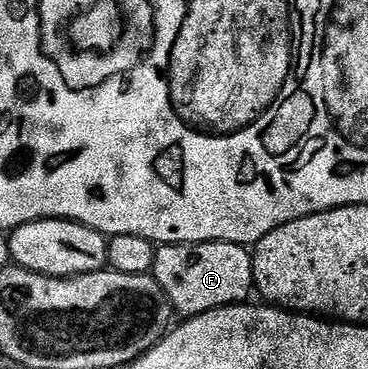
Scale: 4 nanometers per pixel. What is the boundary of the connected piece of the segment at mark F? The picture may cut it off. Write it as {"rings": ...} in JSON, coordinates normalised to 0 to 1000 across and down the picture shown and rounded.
{"rings":[[[611,653],[438,664],[424,680],[410,748],[440,778],[470,840],[500,864],[535,859],[592,832],[660,827],[682,808],[674,802],[688,802],[696,767],[682,683],[666,667]]]}

